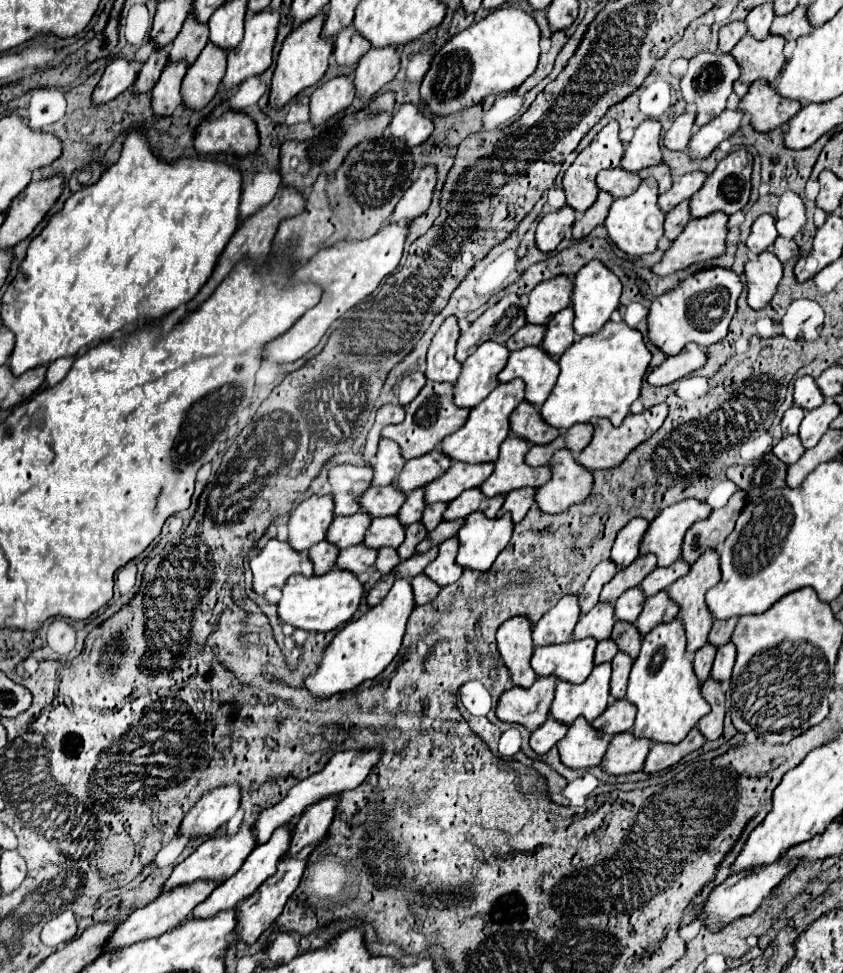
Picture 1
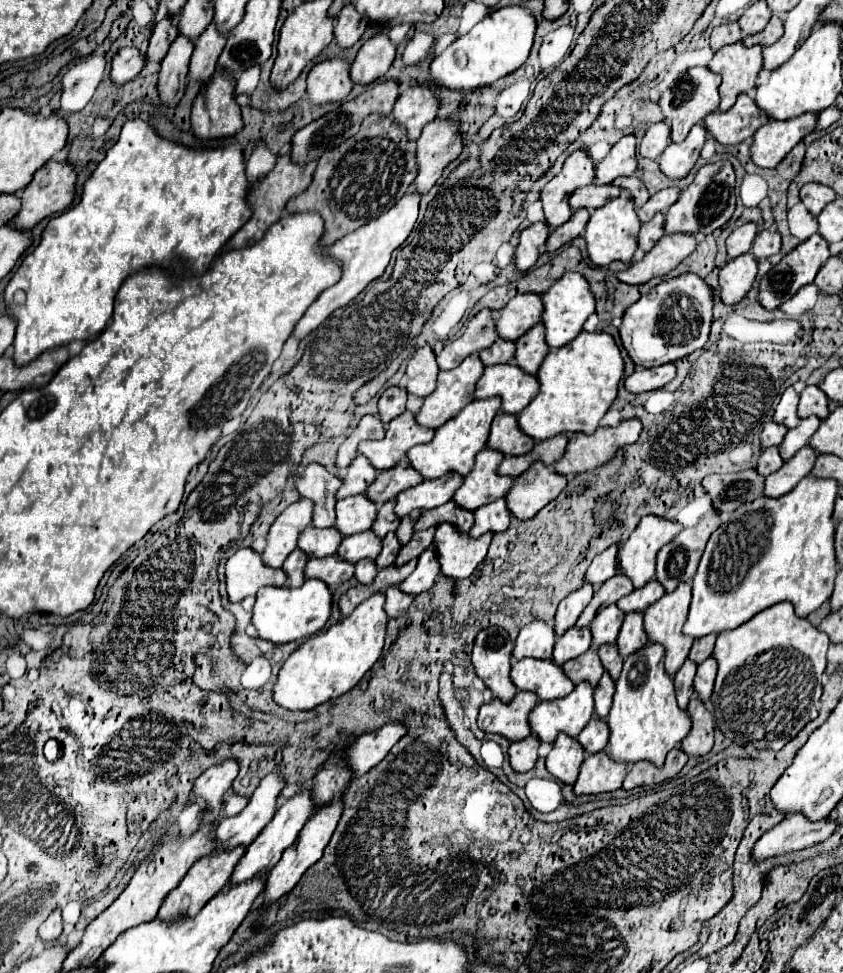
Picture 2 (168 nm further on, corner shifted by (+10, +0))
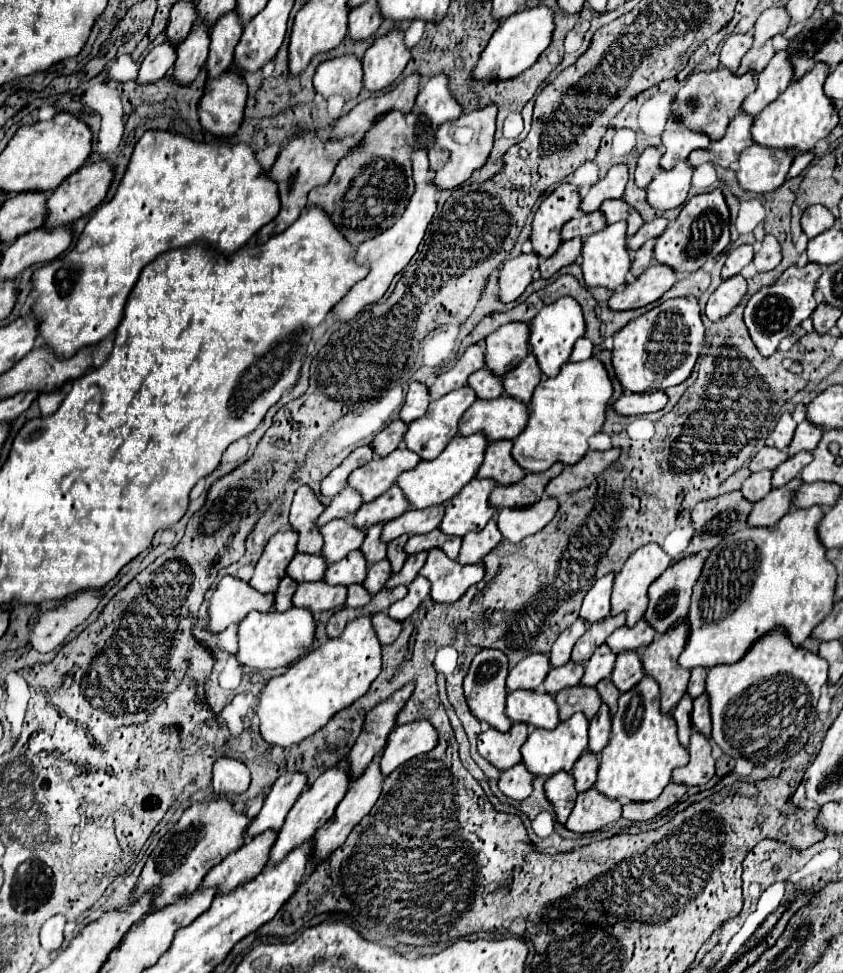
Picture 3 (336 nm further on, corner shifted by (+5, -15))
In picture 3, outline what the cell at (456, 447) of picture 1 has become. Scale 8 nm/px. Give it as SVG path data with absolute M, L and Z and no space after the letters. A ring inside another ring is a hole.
M471 435L471 437L453 437L451 443L445 447L445 451L433 459L433 461L421 461L415 469L405 471L395 479L397 487L403 491L403 495L409 499L411 509L425 509L431 505L441 505L453 495L457 495L477 473L477 469L483 463L483 453L487 447L487 439L483 435Z

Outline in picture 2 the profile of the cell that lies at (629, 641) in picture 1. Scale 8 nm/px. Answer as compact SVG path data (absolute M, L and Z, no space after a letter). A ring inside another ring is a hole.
M614 642L614 644L602 644L602 648L598 648L598 656L600 656L604 668L610 672L610 676L616 680L616 678L620 676L622 662L624 662L624 658L618 656L618 646L616 646L616 642Z

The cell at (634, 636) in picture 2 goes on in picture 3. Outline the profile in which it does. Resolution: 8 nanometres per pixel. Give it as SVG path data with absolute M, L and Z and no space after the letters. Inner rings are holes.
M625 651L625 653L617 655L615 667L613 667L613 673L609 679L621 693L635 687L643 677L645 677L645 673L641 667L641 659L635 651Z

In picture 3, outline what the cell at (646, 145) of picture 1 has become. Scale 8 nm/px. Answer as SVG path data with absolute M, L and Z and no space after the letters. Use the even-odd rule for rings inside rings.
M615 165L609 169L609 173L597 181L589 193L581 199L581 211L591 213L601 207L605 199L621 199L627 183L627 165Z

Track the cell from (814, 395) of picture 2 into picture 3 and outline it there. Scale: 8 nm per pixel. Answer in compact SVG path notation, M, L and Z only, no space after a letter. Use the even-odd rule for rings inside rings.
M803 421L803 423L797 425L793 441L787 447L787 455L793 457L799 451L811 451L819 443L819 439L821 439L821 429L811 425L809 421Z

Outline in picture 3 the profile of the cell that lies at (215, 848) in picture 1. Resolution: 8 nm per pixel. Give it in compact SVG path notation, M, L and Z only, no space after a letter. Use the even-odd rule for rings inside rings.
M283 773L271 787L263 809L259 815L251 821L247 829L247 837L255 837L267 829L279 831L285 823L287 811L293 807L301 791L307 787L307 775L305 773Z

